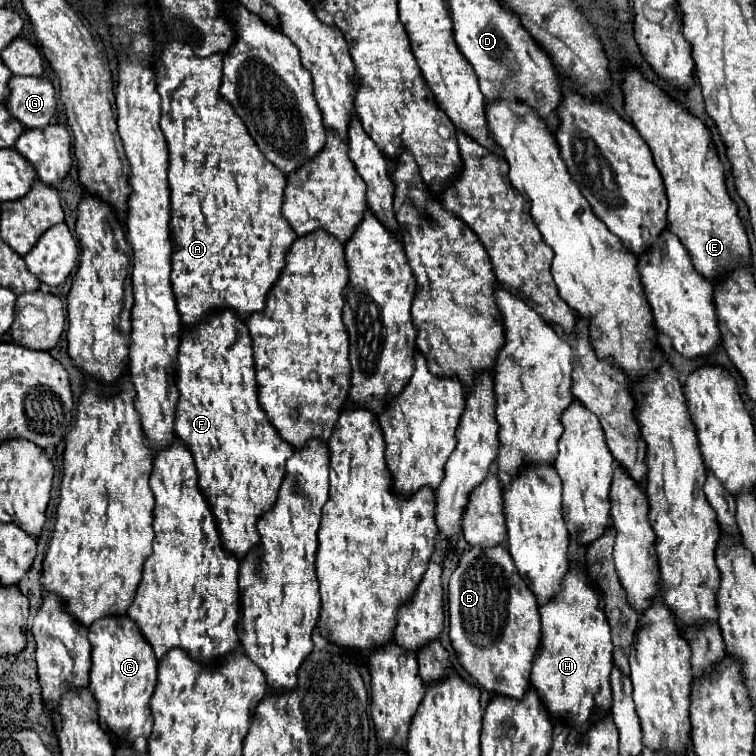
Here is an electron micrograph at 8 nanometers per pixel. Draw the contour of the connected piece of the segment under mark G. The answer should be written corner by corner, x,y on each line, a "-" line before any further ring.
11,76
7,110
23,122
25,128
45,128
55,116
57,98
49,80
39,76

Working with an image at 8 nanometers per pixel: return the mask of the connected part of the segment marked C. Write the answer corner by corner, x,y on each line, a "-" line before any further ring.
127,614
95,620
89,626
89,642
93,660
89,688
99,702
101,724
119,736
127,736
127,740
135,740
137,736
147,738
153,726
149,698
157,682
157,658
151,644

